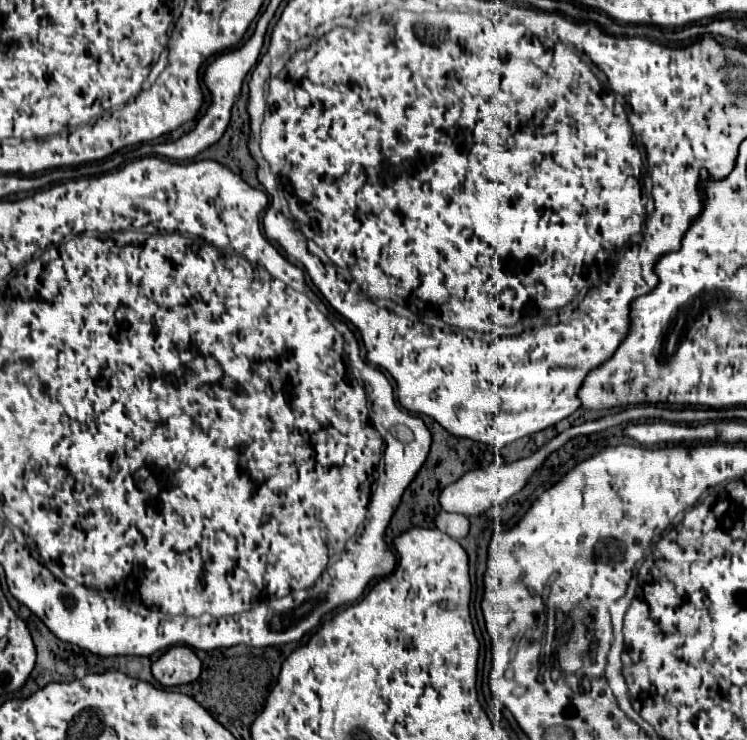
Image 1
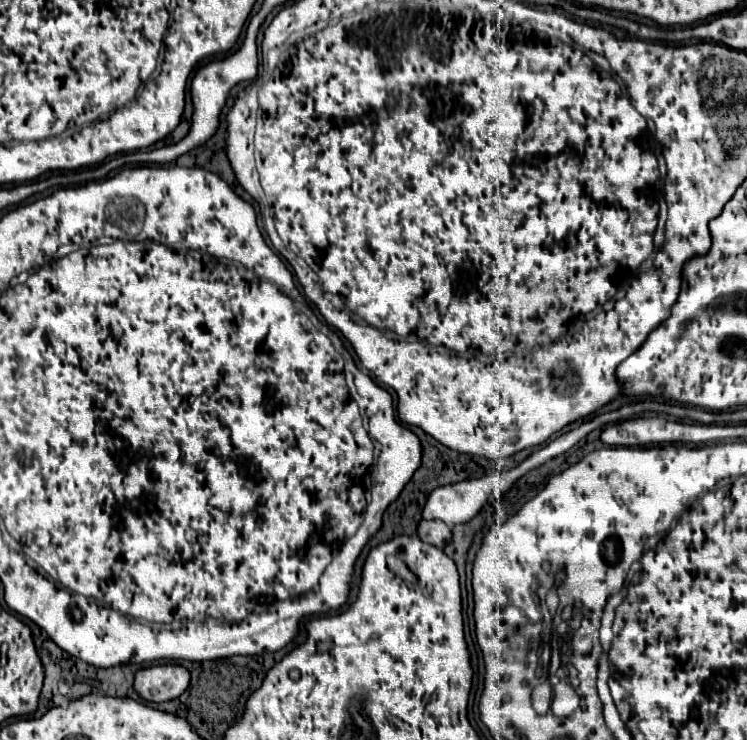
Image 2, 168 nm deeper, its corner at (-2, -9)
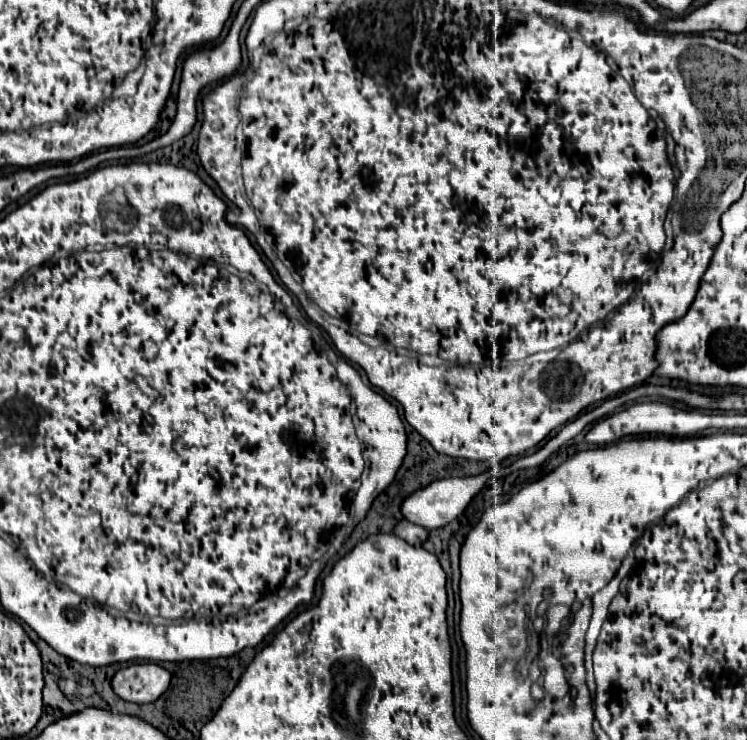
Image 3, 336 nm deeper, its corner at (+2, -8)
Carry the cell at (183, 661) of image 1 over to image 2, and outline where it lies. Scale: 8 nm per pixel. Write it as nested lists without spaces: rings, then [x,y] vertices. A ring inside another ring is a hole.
[[[153,665],[135,673],[133,689],[137,695],[151,703],[171,701],[189,685],[189,673],[181,665]]]

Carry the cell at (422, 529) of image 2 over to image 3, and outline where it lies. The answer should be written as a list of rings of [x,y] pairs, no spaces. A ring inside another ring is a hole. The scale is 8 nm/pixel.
[[[401,520],[401,522],[395,526],[395,534],[397,534],[399,538],[403,538],[405,542],[415,544],[415,546],[423,546],[423,542],[429,538],[429,530],[427,530],[427,528],[417,526],[417,524],[411,524],[409,520]]]

